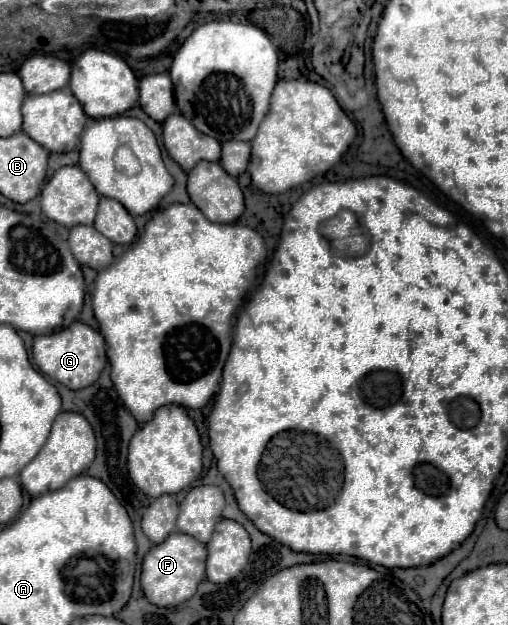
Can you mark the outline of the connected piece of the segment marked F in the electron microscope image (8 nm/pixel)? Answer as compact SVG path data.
M171 533L163 543L149 549L141 563L141 587L145 597L157 607L175 607L189 601L205 577L207 549L187 533Z

